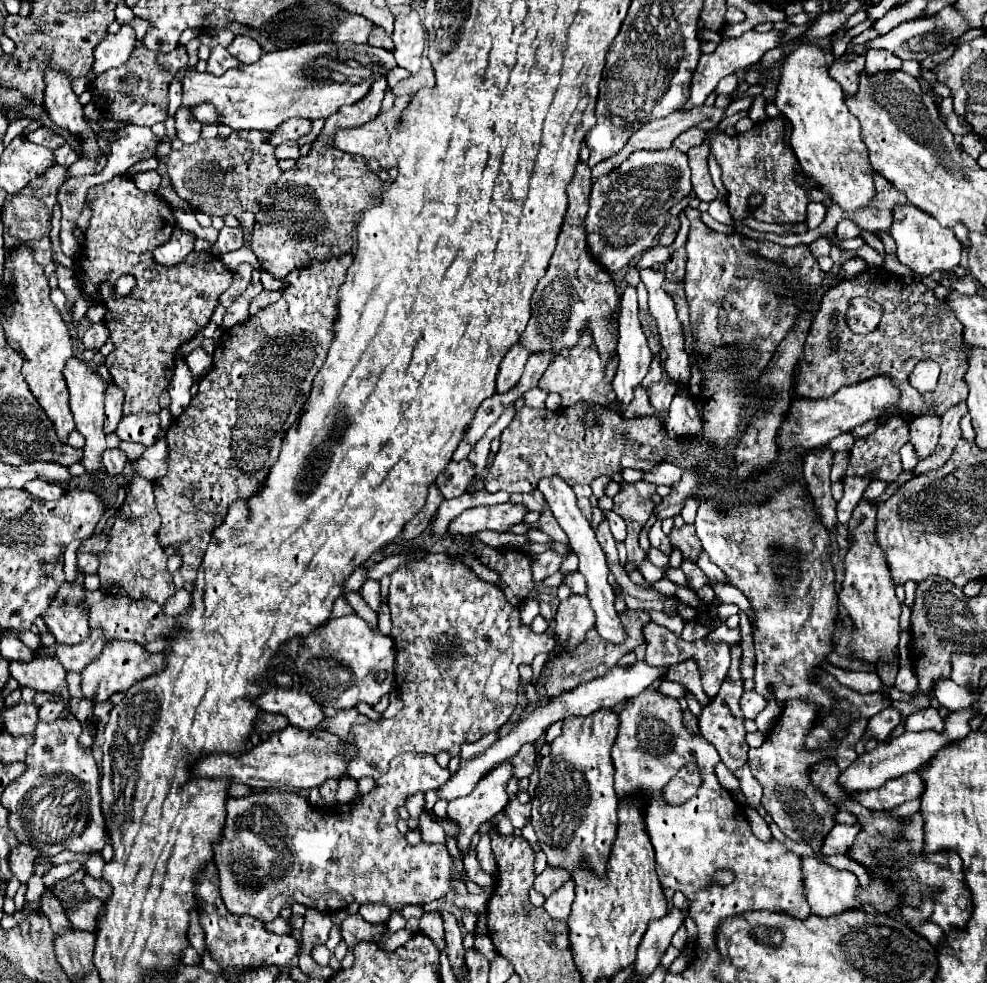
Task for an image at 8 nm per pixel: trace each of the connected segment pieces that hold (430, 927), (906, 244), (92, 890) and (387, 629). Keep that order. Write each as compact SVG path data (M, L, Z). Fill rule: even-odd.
M426 912L420 918L420 934L426 934L432 938L432 942L436 942L436 946L440 948L440 952L444 950L446 942L444 942L444 928L442 928L442 920L438 912Z
M912 204L896 206L894 208L894 220L890 228L890 236L896 242L896 258L902 266L910 268L916 276L924 278L930 276L934 270L954 270L960 264L962 244L956 240L954 232L950 228L944 228L932 218L930 214L918 210Z
M86 876L82 882L84 882L88 894L94 896L94 898L104 900L104 898L108 898L108 894L112 894L112 890L108 888L108 884L106 884L104 880L96 880L96 878L92 878L92 876Z
M382 604L380 612L378 612L378 626L380 626L380 632L384 636L392 636L392 624L390 624L390 612L388 612L388 604Z

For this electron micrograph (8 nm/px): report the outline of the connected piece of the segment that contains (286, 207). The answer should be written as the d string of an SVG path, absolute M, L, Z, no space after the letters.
M386 76L378 78L372 84L372 90L368 90L368 98L364 98L364 102L356 102L352 106L342 106L336 114L332 114L326 120L326 126L322 128L320 136L312 144L310 154L302 156L290 170L286 170L278 178L274 188L270 186L270 190L264 194L264 198L260 198L260 212L256 214L256 224L254 224L252 238L250 238L250 250L256 254L260 268L264 272L270 272L274 278L286 278L286 274L290 274L296 268L312 266L312 262L322 262L322 260L352 252L354 230L358 226L358 220L360 220L362 212L366 210L366 206L372 204L372 202L364 204L364 200L380 200L380 196L384 192L384 182L378 178L378 174L374 174L366 166L366 160L362 156L352 156L352 154L344 154L344 152L336 150L332 146L332 136L338 128L356 128L356 126L362 126L364 122L370 122L372 118L376 118L376 114L380 112L386 90L388 90Z

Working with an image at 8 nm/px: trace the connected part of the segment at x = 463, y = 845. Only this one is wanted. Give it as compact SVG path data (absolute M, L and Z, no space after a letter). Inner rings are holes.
M506 760L500 768L492 770L490 774L486 774L486 778L482 778L482 780L474 786L474 790L472 790L468 796L456 798L456 800L448 802L446 816L448 816L452 822L456 822L456 826L460 828L460 832L456 834L456 844L458 844L458 850L460 850L462 854L466 854L466 850L470 848L470 840L472 840L472 836L476 834L478 826L484 824L484 822L488 822L492 816L500 814L500 810L504 808L504 804L506 804L506 800L508 800L508 796L506 796L506 782L508 782L510 778L512 778L512 766L510 766L510 762Z

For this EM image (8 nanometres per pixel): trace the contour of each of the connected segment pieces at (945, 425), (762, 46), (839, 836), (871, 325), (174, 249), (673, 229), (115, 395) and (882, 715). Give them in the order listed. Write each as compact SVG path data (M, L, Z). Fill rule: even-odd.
M958 402L956 406L952 406L952 410L948 410L942 416L942 432L940 432L940 440L938 446L934 450L934 454L930 454L928 458L924 458L922 462L918 462L916 472L928 472L928 470L936 470L940 466L944 466L944 462L950 458L956 442L962 438L962 430L960 430L960 420L962 416L968 412L966 402Z
M750 30L738 38L728 38L728 40L722 40L722 44L712 52L712 54L702 54L698 66L696 66L696 74L692 74L692 86L690 86L690 96L688 96L688 102L680 108L680 110L690 110L694 106L702 106L704 100L708 98L708 94L718 86L718 82L732 74L732 72L738 72L738 70L744 70L756 62L760 62L760 58L778 46L778 40L780 40L780 32L776 30L770 30L770 32L756 32L756 30Z
M836 824L836 826L832 828L832 834L828 834L826 840L824 840L822 854L824 854L824 856L846 854L846 852L848 852L848 846L854 844L858 832L860 832L860 824L854 824L854 826Z
M855 297L850 301L844 318L846 318L846 322L848 322L852 332L868 334L868 332L876 330L876 326L880 324L882 306L871 299Z
M180 230L166 244L154 250L153 259L156 264L162 264L162 266L176 266L194 250L194 242L196 242L194 232Z
M672 218L672 220L668 222L668 226L664 228L662 236L660 236L660 246L670 246L670 244L674 242L676 234L678 234L678 228L680 228L680 222L678 222L678 218Z
M108 384L106 390L106 420L104 420L104 434L110 434L116 430L120 418L122 418L122 402L124 402L124 392L114 386Z
M892 706L884 708L884 710L878 712L876 716L872 716L870 722L868 722L866 734L862 736L862 740L855 746L856 754L858 756L864 754L864 744L866 744L870 738L876 738L878 742L880 742L880 740L886 740L886 738L892 734L892 730L898 726L898 722L900 722L900 712L898 712L896 708L892 708Z

